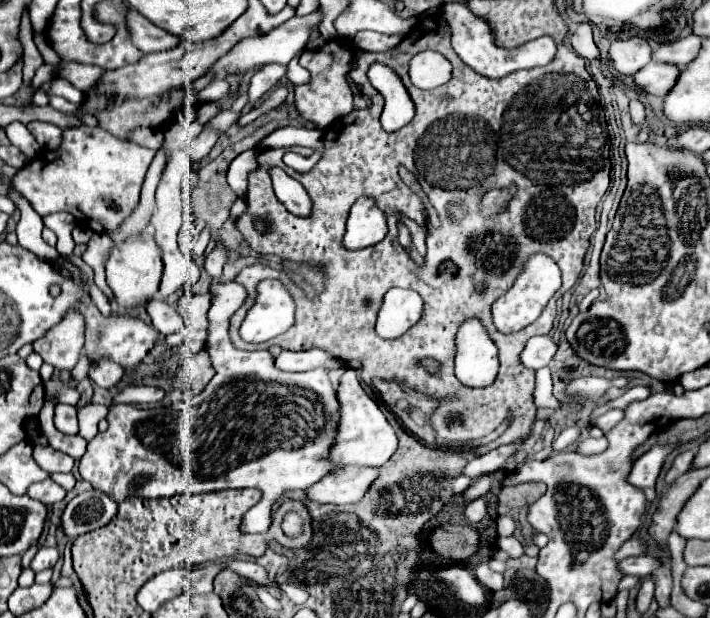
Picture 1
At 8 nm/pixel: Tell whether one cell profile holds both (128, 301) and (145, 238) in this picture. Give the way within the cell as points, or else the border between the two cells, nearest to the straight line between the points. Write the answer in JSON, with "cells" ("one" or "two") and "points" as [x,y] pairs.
{"cells":"one","points":[[126,267]]}

